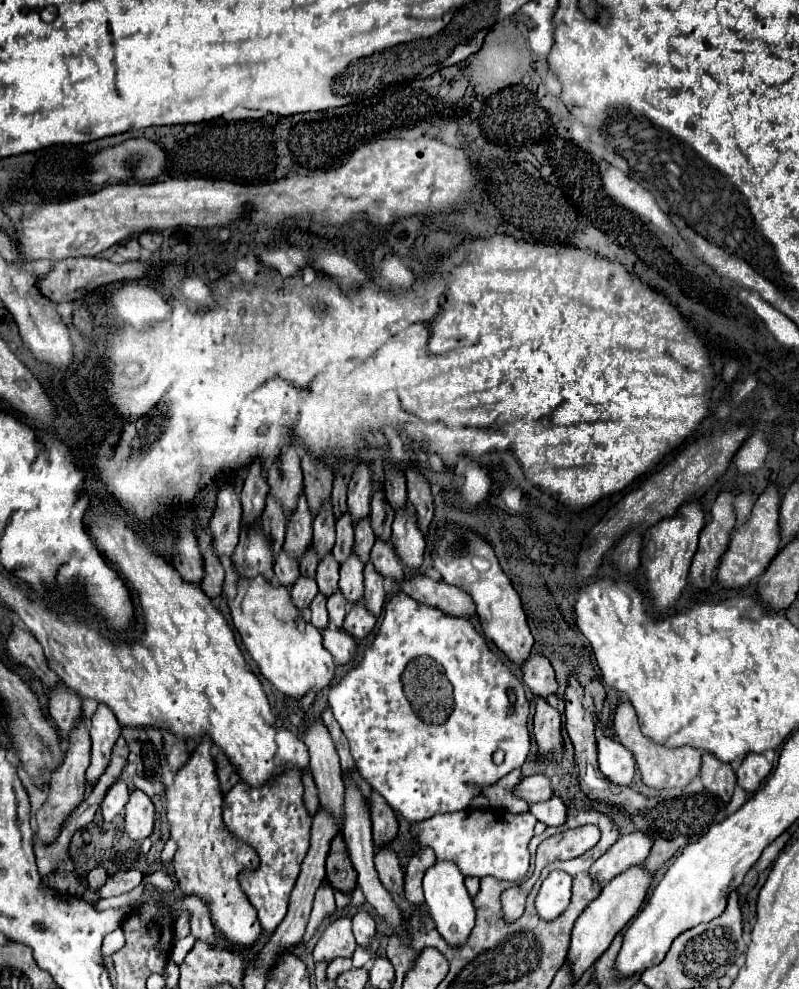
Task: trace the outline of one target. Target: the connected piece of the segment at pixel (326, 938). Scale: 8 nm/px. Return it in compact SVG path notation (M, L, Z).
M344 916L330 922L324 928L314 948L314 960L330 964L334 958L352 958L354 950L356 950L356 940L352 934L352 920Z

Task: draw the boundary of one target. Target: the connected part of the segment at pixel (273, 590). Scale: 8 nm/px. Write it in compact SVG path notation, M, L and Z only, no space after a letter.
M264 578L238 580L238 594L230 602L230 610L246 650L258 664L264 678L270 680L286 698L300 700L310 690L324 690L334 680L334 660L338 664L350 664L356 656L356 642L344 630L328 626L320 634L312 624L306 624L306 632L300 632L296 624L300 612L292 604L290 590L270 584Z

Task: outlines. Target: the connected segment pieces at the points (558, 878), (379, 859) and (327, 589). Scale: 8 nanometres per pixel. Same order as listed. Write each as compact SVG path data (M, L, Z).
M554 870L544 880L538 896L536 896L536 910L544 920L554 920L560 916L566 906L564 902L570 902L570 890L572 890L572 878L566 872Z
M382 848L374 856L376 870L380 874L382 884L392 892L392 894L402 894L404 892L404 872L400 868L398 856L390 852L390 848Z
M328 554L320 564L316 572L316 584L318 590L328 598L338 590L338 564L332 554Z

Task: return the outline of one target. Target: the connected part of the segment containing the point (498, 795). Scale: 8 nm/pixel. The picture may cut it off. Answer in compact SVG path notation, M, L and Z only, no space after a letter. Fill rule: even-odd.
M512 770L504 778L500 778L496 784L488 786L484 790L484 796L490 800L490 804L494 808L504 808L504 810L510 810L512 808L511 812L513 813L528 811L529 804L512 794L512 790L514 790L514 786L518 782L520 782L520 772L518 770Z

